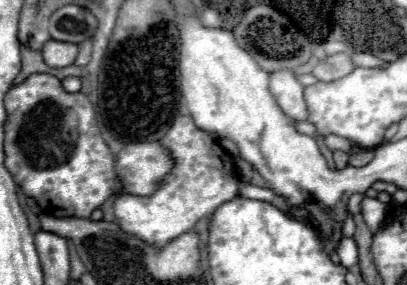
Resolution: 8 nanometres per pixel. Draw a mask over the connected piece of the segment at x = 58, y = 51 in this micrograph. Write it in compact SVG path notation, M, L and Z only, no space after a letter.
M48 40L42 50L44 62L52 68L64 68L64 66L74 64L76 54L78 54L78 44L68 44L68 42L58 42L58 40Z

